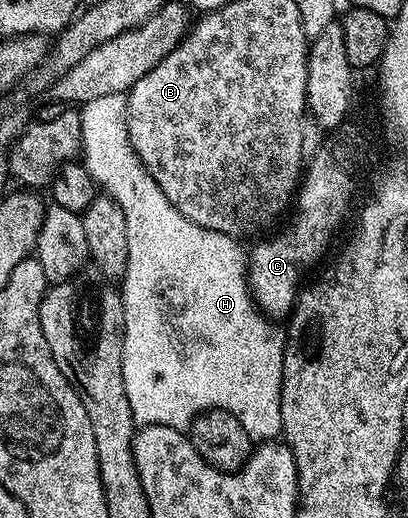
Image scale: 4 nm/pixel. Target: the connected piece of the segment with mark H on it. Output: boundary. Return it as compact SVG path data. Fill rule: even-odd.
M113 94L112 96L100 96L95 102L85 103L80 110L82 116L82 148L80 161L86 167L86 171L94 178L95 183L105 193L120 204L124 212L124 220L128 224L128 264L124 276L120 279L120 293L122 295L122 307L124 308L124 328L122 329L122 376L124 378L124 392L128 396L128 404L132 408L132 416L135 423L142 426L176 426L189 427L198 415L205 410L227 410L244 424L244 432L252 440L274 440L281 435L282 421L280 420L280 388L282 387L282 365L284 364L284 344L286 339L283 331L278 330L273 321L263 314L250 295L250 280L248 277L248 258L240 247L239 239L228 236L224 232L216 232L212 228L204 228L188 216L184 216L160 192L160 186L156 180L144 168L144 164L136 156L136 152L130 143L128 136L128 124L126 123L126 94Z

